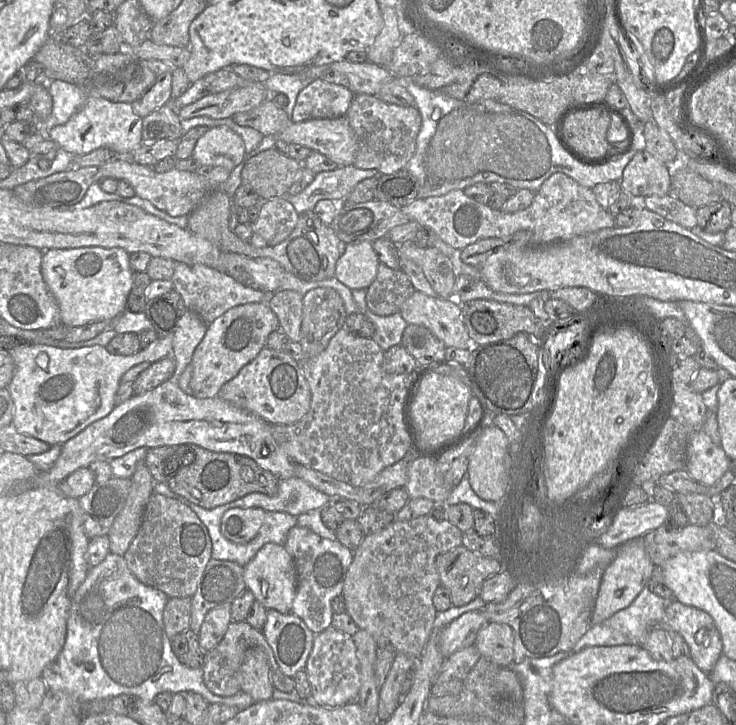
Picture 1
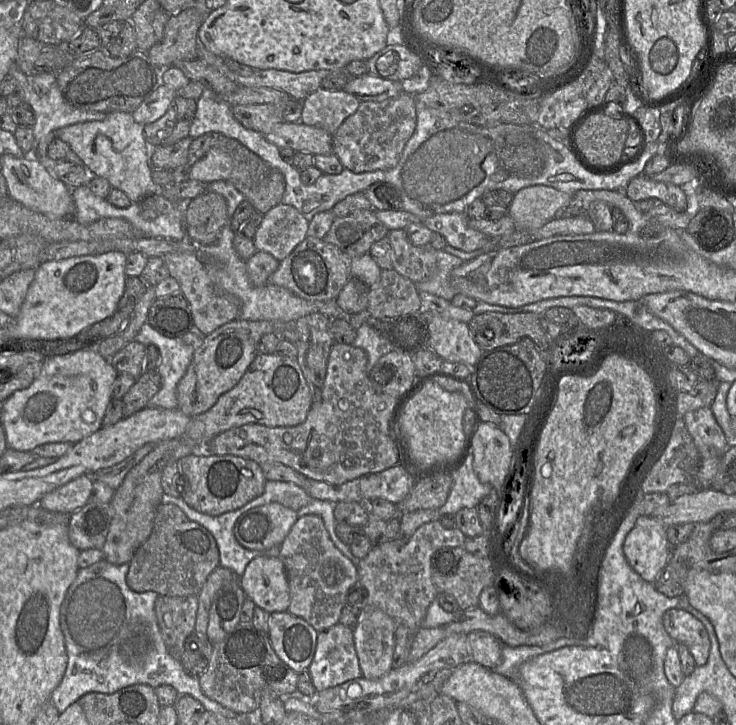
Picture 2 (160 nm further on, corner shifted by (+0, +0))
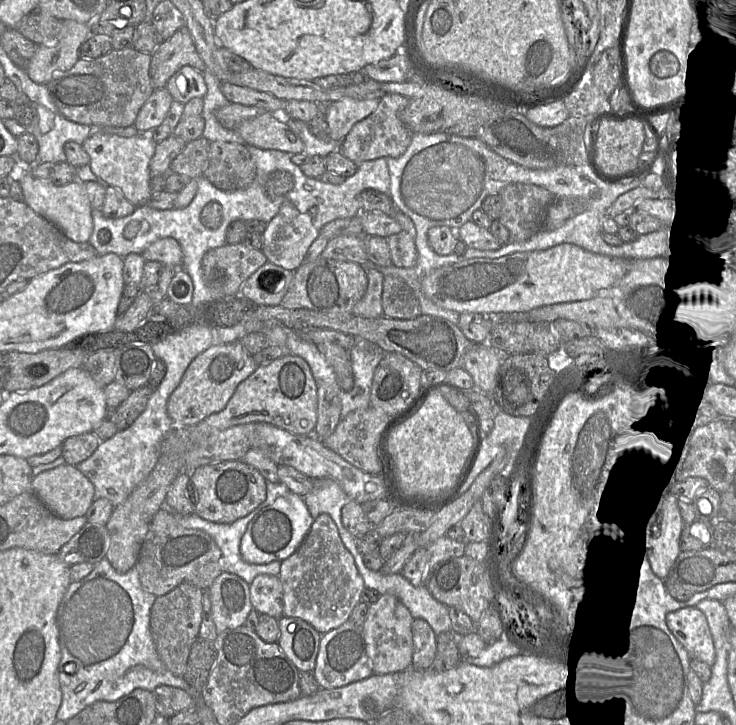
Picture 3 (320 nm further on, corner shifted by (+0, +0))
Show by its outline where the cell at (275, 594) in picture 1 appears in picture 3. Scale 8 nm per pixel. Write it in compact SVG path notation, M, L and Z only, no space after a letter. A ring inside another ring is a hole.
M258 575L249 587L250 602L259 614L282 617L283 586L278 576Z

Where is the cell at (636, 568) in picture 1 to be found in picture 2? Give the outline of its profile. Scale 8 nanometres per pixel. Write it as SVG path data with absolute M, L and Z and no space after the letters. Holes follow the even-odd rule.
M641 515L633 529L627 535L623 552L627 562L645 581L654 583L659 572L668 564L671 545L667 534L667 527L655 517Z

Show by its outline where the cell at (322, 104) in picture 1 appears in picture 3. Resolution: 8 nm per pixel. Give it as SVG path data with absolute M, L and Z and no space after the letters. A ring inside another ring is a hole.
M344 97L325 106L325 117L329 127L329 139L341 142L359 121L371 115L380 99L354 99Z

